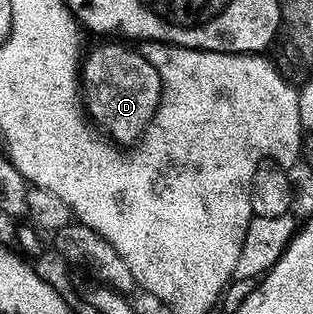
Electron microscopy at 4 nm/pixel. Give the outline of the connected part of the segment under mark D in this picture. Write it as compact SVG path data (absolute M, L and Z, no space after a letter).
M103 43L100 49L95 49L86 54L81 65L81 93L85 98L85 109L90 120L112 142L129 147L138 142L151 126L151 121L159 109L159 103L163 98L163 80L157 75L157 69L143 58L142 52L135 53L123 43Z

